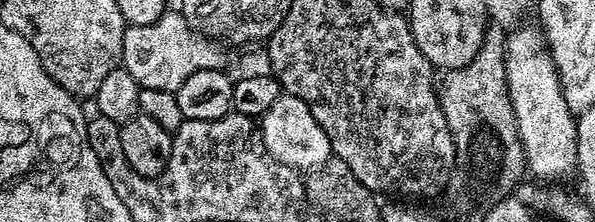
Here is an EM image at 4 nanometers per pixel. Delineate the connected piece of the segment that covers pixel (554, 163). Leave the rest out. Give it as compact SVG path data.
M519 24L506 38L506 78L518 120L526 167L538 177L573 174L578 164L578 123L562 94L558 72L537 24Z

